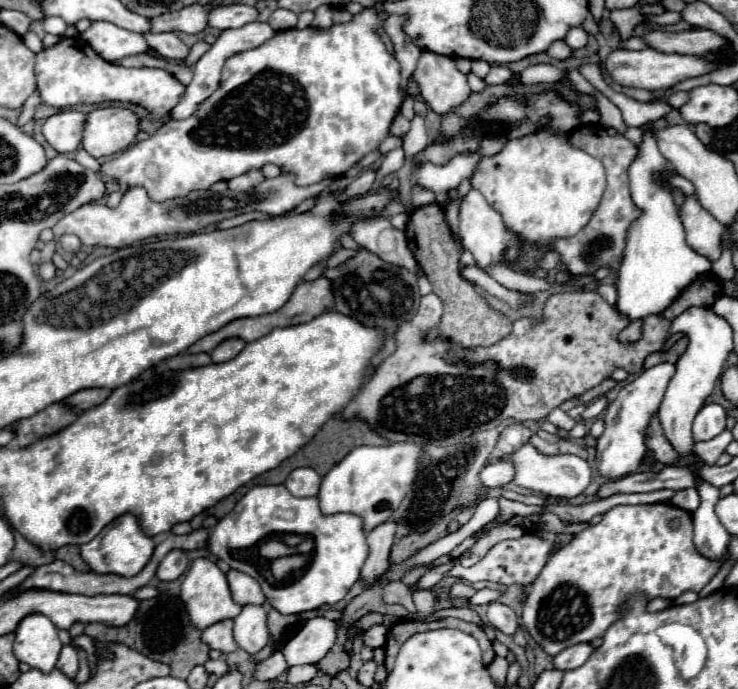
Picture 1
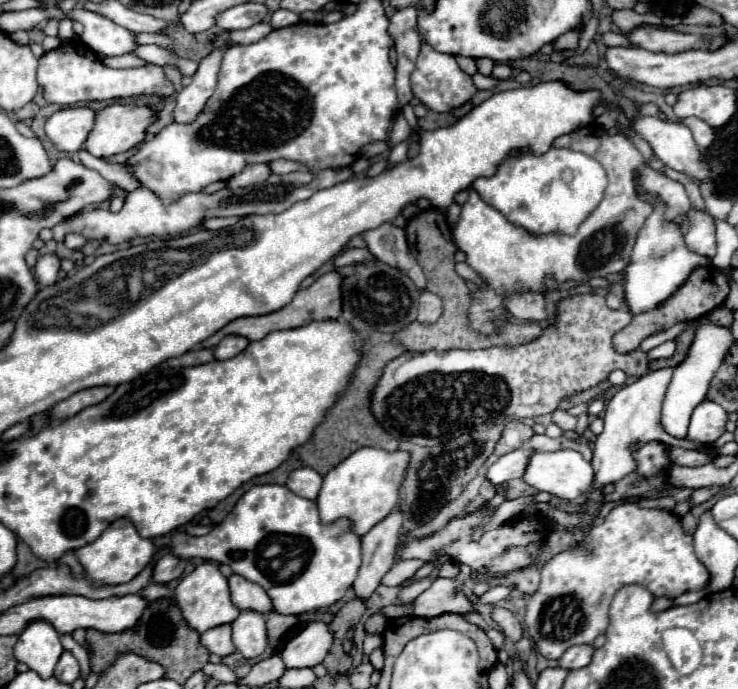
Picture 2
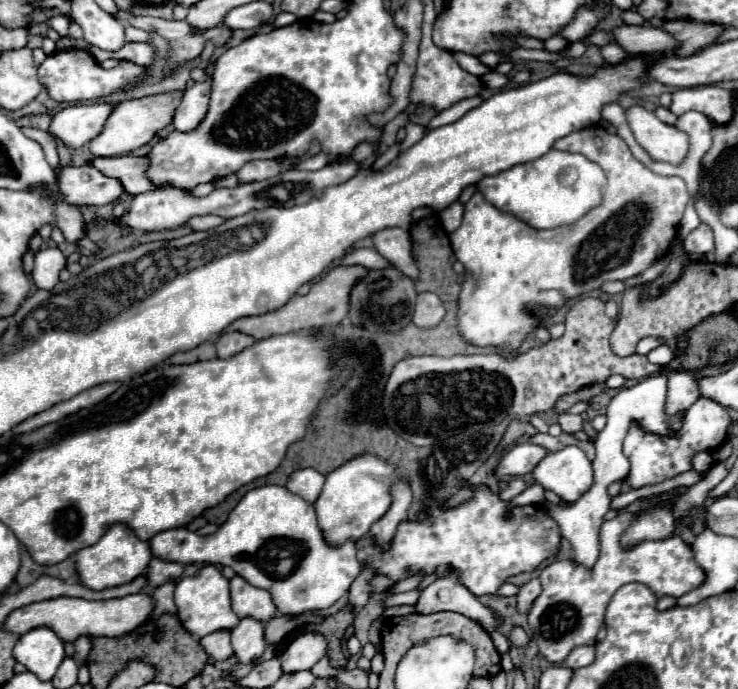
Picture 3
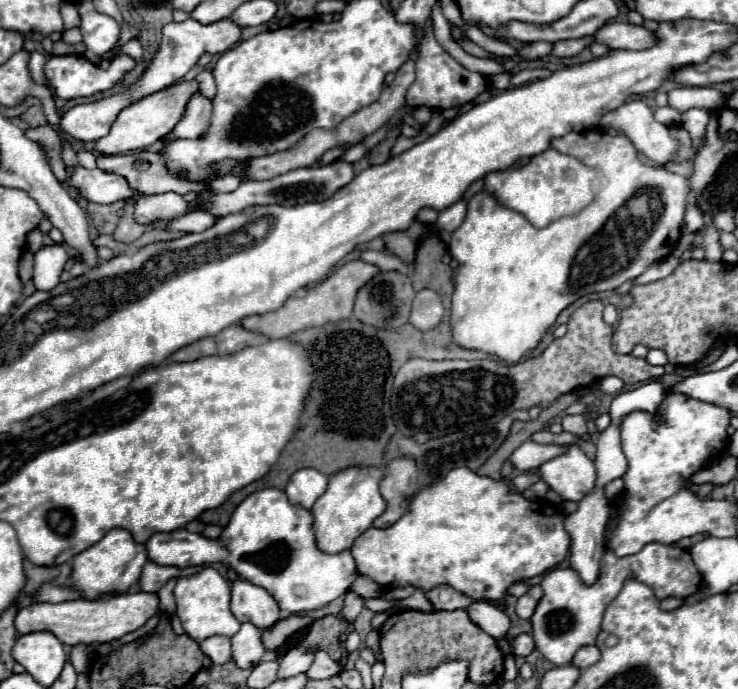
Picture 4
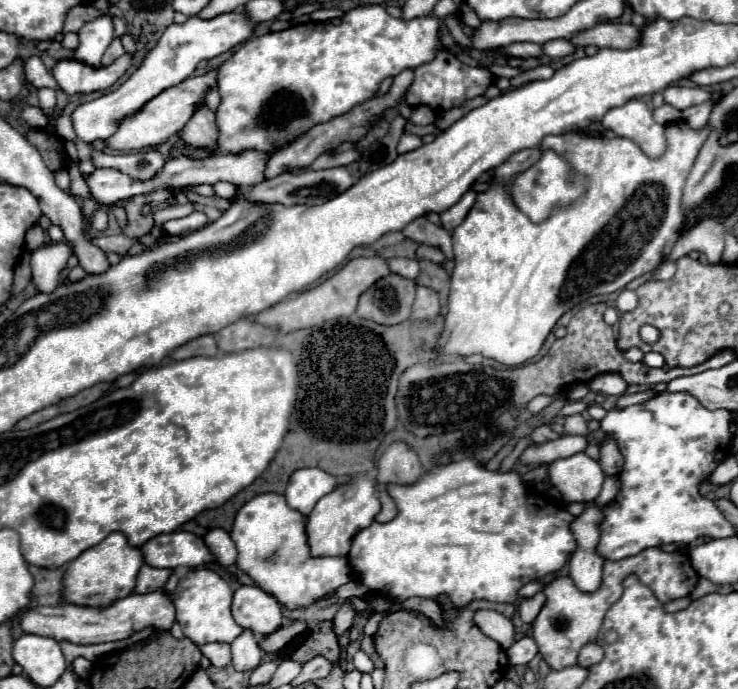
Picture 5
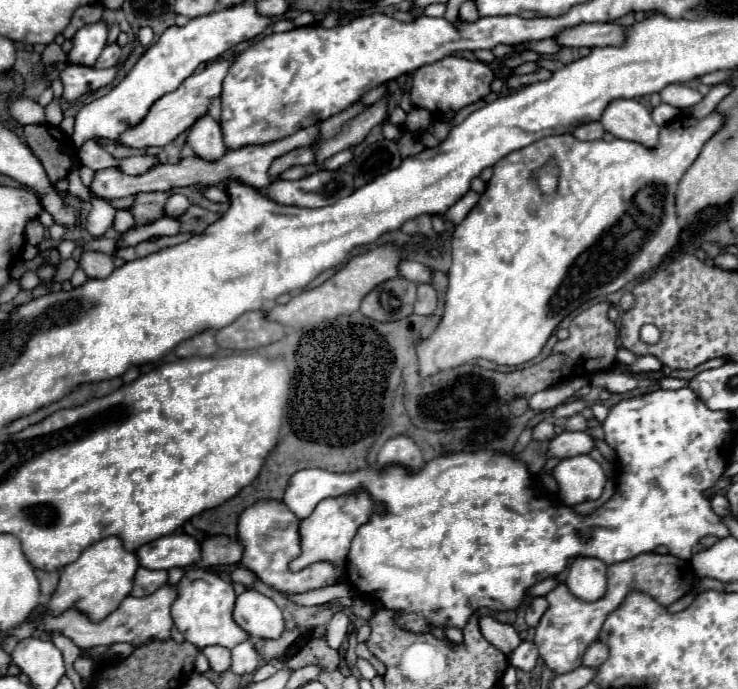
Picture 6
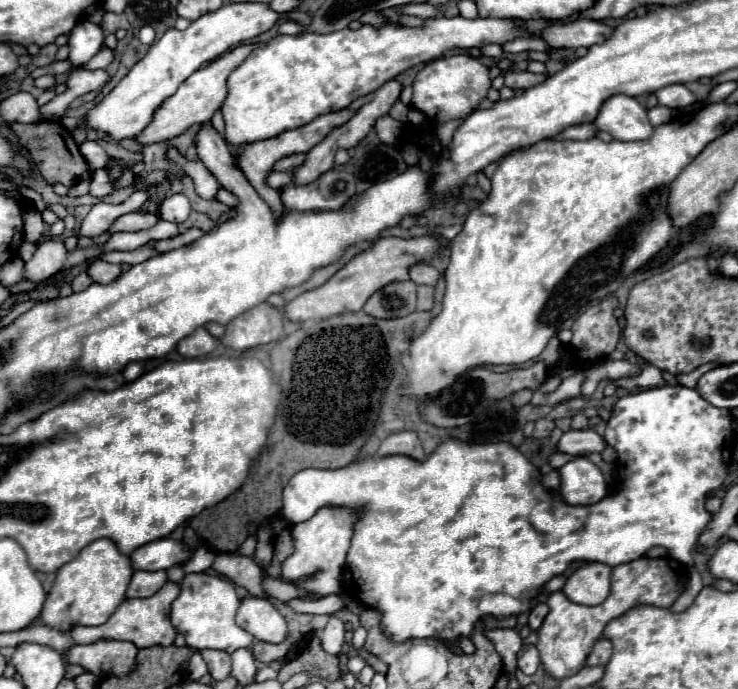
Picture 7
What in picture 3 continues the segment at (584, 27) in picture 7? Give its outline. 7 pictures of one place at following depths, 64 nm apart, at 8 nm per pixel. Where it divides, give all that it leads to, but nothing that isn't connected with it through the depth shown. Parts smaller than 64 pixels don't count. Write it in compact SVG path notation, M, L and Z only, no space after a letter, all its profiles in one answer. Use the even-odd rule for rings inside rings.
M622 24L610 30L614 36L614 44L622 46L630 54L644 54L644 52L664 52L674 48L672 36L668 36L660 28L652 26L630 26Z

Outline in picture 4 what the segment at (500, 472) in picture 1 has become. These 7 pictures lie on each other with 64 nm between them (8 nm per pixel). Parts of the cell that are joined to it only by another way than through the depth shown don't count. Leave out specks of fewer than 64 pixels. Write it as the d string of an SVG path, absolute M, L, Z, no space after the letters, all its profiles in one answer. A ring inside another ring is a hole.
M532 440L524 442L518 450L514 450L514 454L510 456L514 468L522 470L522 472L530 472L536 470L538 466L542 466L542 462L548 462L550 458L556 458L560 454L566 454L570 446L568 444L536 444Z

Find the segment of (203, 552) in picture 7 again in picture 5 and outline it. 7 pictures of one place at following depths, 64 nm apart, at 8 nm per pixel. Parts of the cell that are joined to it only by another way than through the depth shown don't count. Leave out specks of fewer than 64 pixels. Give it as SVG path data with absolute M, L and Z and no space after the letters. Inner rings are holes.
M216 528L216 530L210 530L206 536L204 536L204 542L210 550L210 554L214 556L214 560L222 566L232 566L238 558L238 552L236 552L236 546L230 538L228 532L224 532L222 528Z

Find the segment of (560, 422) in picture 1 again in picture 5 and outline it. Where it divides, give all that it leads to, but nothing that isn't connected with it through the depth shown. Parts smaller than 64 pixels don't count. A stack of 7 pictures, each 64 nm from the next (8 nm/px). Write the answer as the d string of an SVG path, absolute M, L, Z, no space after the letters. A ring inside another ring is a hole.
M580 414L568 416L566 422L564 422L564 432L566 432L566 434L588 434L586 420L584 420Z

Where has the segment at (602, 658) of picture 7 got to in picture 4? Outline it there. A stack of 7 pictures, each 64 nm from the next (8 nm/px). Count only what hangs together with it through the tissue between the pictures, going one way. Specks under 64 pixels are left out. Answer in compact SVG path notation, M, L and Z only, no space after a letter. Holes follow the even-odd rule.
M582 646L576 654L574 654L574 660L572 660L572 664L576 666L576 668L580 668L580 670L584 670L584 668L588 668L588 666L592 666L594 662L598 662L598 658L600 658L600 650L598 650L598 646Z

